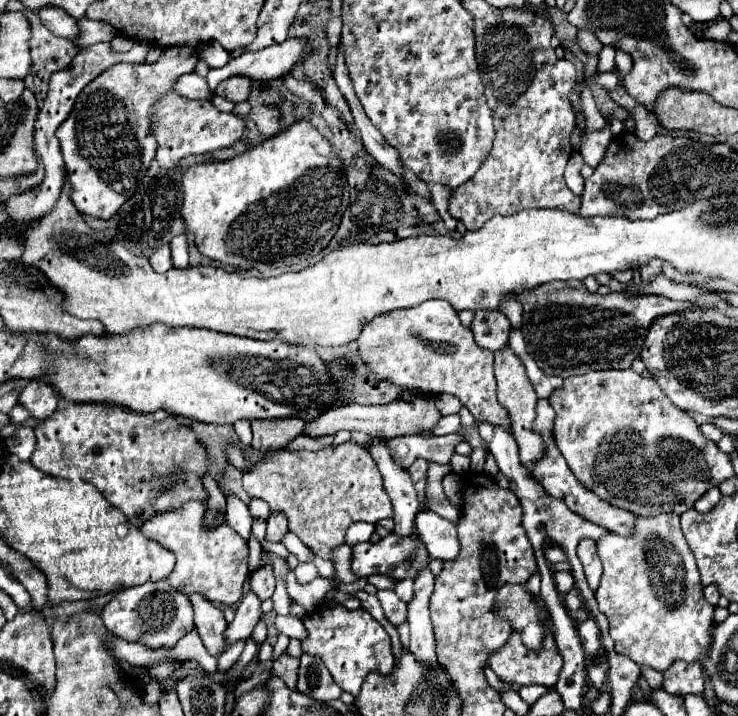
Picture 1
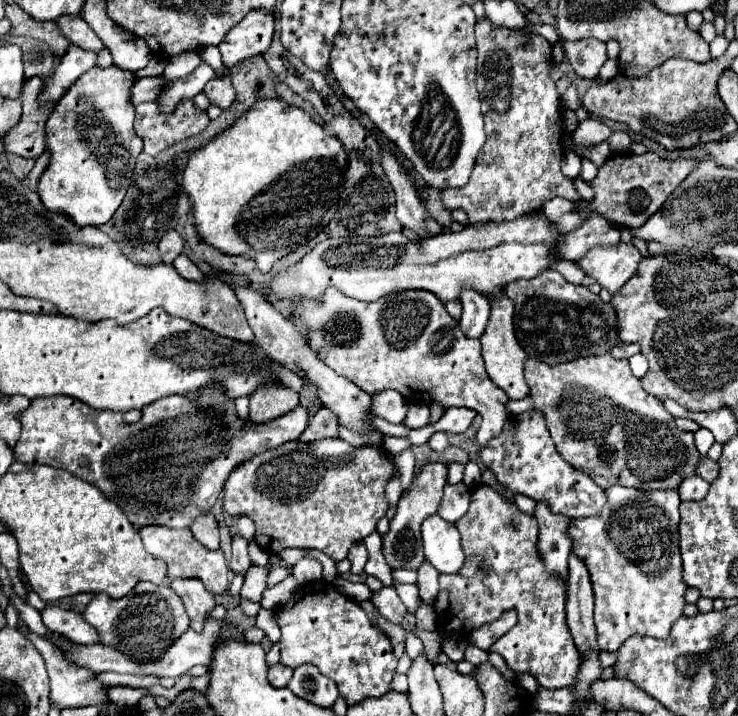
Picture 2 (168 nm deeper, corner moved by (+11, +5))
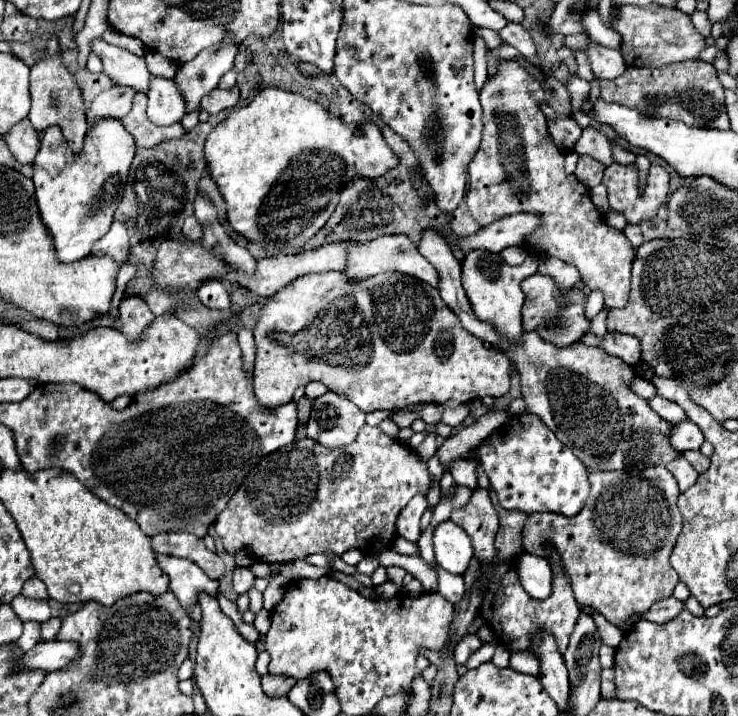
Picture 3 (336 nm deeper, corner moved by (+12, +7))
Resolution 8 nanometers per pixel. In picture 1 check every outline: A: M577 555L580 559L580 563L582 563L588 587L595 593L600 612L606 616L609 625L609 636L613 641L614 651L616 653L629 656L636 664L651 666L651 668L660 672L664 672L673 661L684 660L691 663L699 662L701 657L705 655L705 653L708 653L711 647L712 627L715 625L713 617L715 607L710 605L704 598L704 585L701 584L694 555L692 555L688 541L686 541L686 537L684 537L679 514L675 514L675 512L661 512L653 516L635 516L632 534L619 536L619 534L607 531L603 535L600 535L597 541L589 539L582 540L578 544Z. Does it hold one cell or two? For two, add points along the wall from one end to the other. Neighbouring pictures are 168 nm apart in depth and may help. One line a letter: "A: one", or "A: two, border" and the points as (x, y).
A: two, border (596, 541), (596, 553), (602, 565), (602, 572), (595, 593)

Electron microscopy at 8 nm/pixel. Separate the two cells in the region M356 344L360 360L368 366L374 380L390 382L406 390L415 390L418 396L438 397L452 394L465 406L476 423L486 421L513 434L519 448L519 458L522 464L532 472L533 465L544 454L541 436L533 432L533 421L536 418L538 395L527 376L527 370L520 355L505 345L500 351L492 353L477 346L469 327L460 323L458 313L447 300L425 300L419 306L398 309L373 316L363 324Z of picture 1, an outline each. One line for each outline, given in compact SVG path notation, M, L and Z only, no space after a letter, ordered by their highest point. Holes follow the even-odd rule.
M425 300L419 306L398 309L373 316L363 324L356 344L360 360L368 366L374 380L390 382L406 390L415 390L418 396L438 397L452 394L465 406L476 423L486 421L513 434L511 419L506 408L497 397L497 380L494 375L495 353L477 346L469 327L460 323L458 313L447 300Z
M505 345L505 348L501 348L500 351L495 352L494 375L497 380L497 397L500 404L503 404L507 409L509 418L511 419L514 438L519 448L519 458L522 464L532 472L533 465L544 454L544 446L541 436L533 432L533 421L536 418L536 406L539 401L538 395L534 391L534 388L527 376L527 370L524 366L523 359L520 359L520 355L510 348L509 345Z

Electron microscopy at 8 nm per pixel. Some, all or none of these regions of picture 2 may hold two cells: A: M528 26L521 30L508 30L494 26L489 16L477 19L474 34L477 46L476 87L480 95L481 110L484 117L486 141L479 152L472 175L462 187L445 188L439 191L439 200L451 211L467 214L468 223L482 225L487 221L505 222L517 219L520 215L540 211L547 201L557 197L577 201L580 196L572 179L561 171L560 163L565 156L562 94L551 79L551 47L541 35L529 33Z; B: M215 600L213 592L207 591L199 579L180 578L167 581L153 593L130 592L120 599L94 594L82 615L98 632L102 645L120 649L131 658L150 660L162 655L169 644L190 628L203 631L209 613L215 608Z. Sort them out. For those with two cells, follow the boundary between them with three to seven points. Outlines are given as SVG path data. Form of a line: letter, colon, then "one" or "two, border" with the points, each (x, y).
A: one
B: two, border (166, 585), (180, 598), (185, 614), (189, 618), (190, 627)

